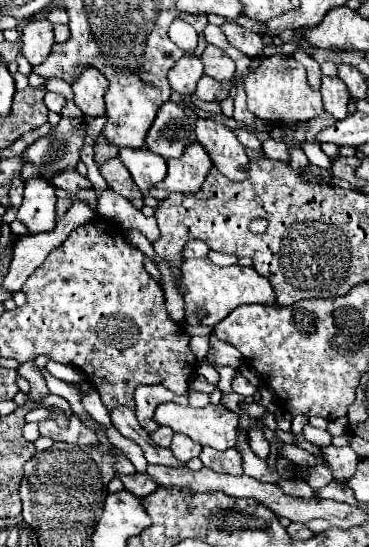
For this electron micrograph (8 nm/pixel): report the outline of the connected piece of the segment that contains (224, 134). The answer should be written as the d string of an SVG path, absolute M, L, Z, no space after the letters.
M197 119L197 141L209 153L213 165L231 181L247 179L249 157L233 131L217 119Z

